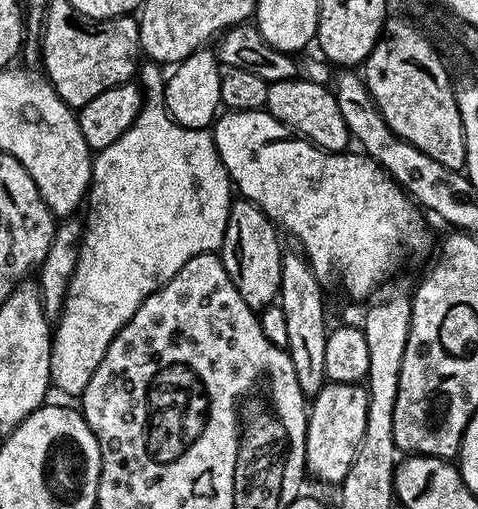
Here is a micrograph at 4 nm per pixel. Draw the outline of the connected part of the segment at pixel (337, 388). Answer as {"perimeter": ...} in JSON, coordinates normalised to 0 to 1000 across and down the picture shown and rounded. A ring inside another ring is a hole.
{"perimeter":[[[690,750],[678,752],[676,764],[655,780],[646,794],[646,807],[642,813],[642,916],[640,925],[651,927],[667,943],[678,943],[684,951],[701,951],[699,955],[715,953],[722,931],[730,931],[730,916],[738,916],[738,900],[751,882],[755,861],[764,853],[764,821],[772,813],[772,774],[766,760],[757,752],[747,754],[697,754]]]}

